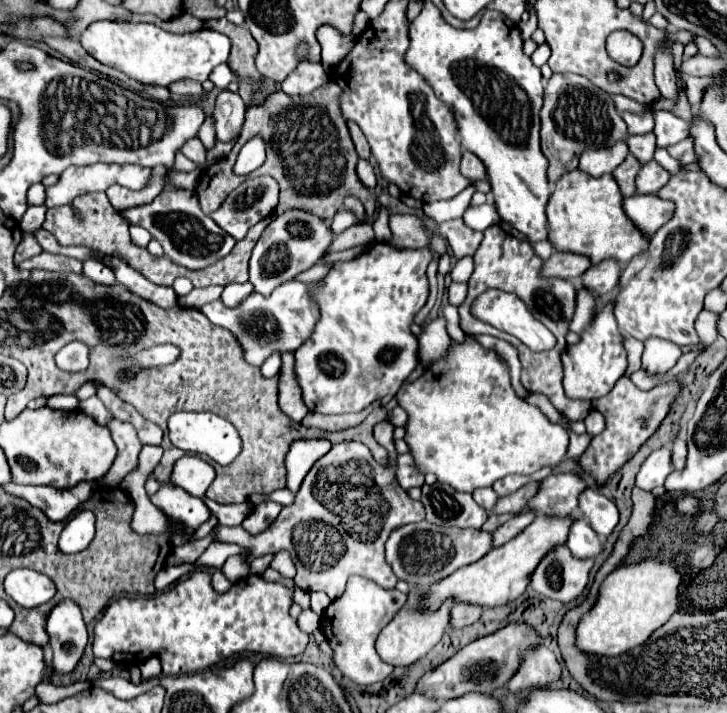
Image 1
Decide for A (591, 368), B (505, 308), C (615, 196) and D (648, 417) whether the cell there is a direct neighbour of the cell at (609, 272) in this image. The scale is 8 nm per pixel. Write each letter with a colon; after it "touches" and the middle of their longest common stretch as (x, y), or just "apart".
A: touches (604, 303)
B: apart
C: touches (611, 258)
D: apart

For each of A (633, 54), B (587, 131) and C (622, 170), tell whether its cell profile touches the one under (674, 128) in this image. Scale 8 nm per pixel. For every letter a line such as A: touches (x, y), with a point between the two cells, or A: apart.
A: apart
B: apart
C: apart

